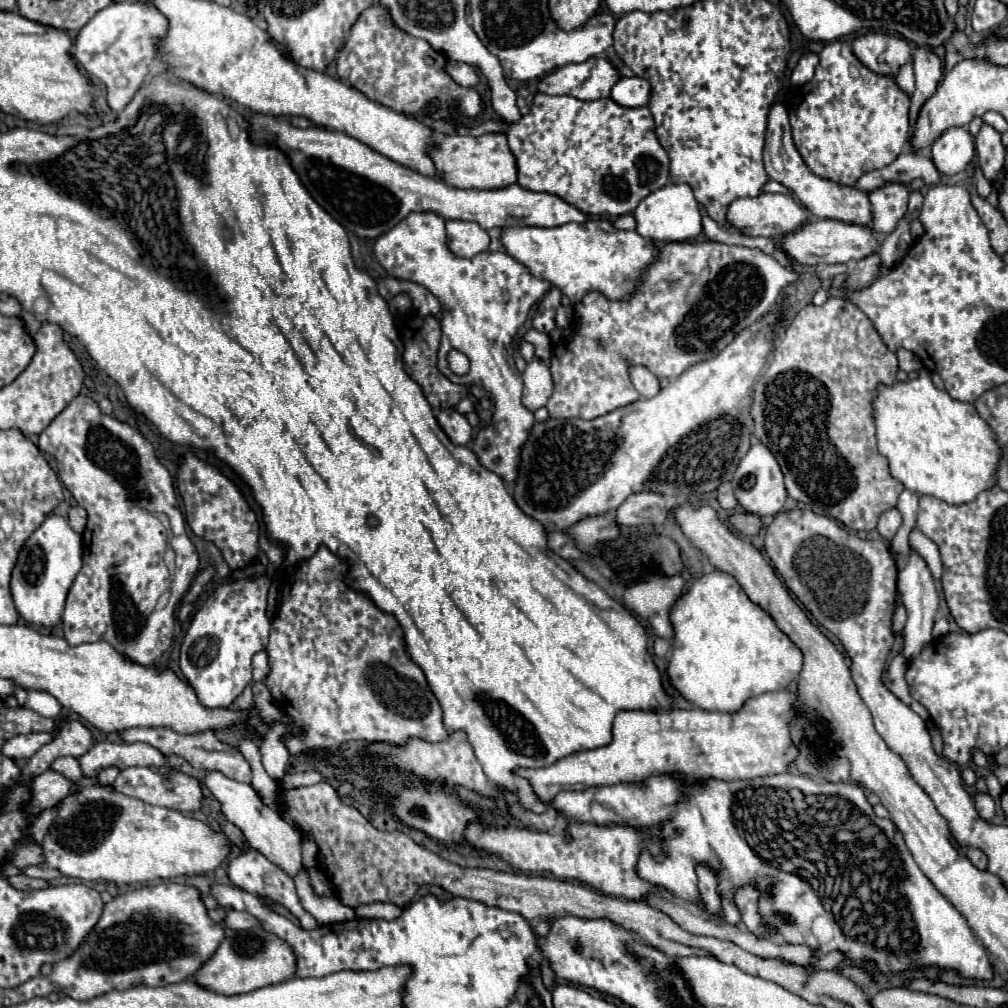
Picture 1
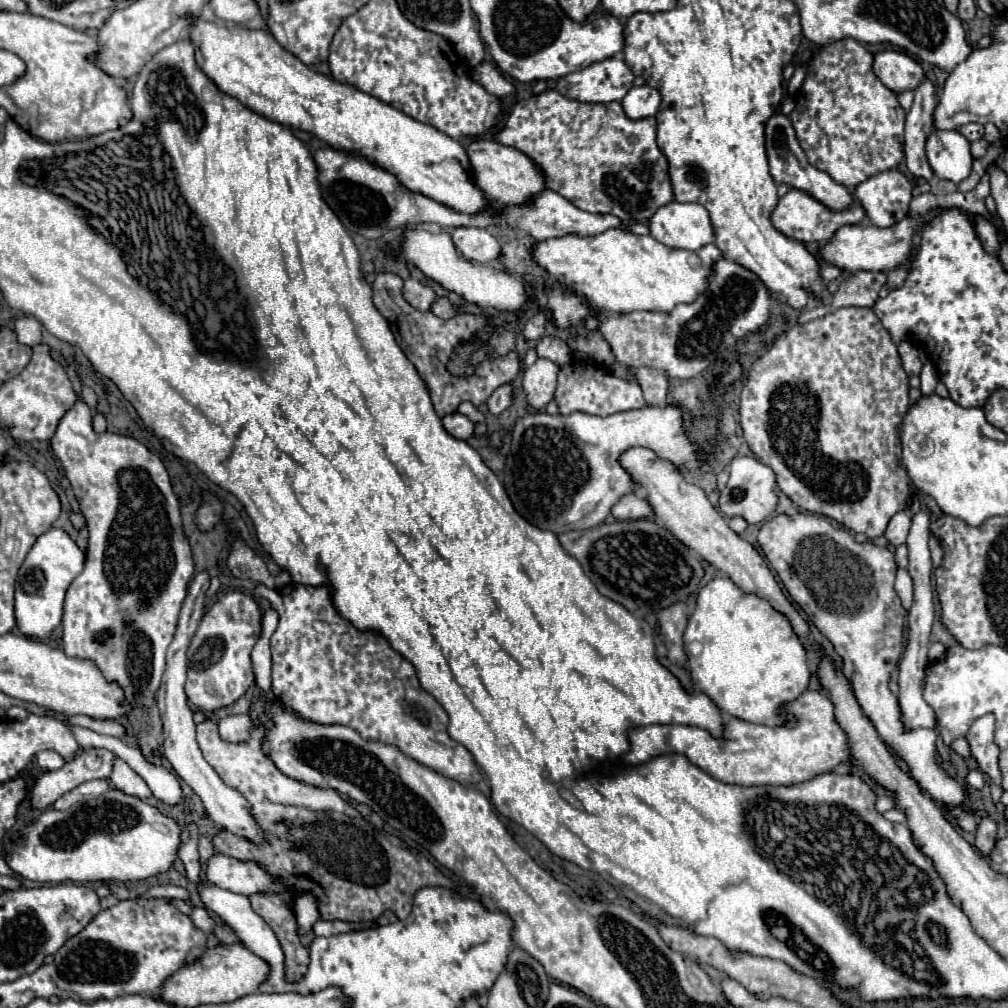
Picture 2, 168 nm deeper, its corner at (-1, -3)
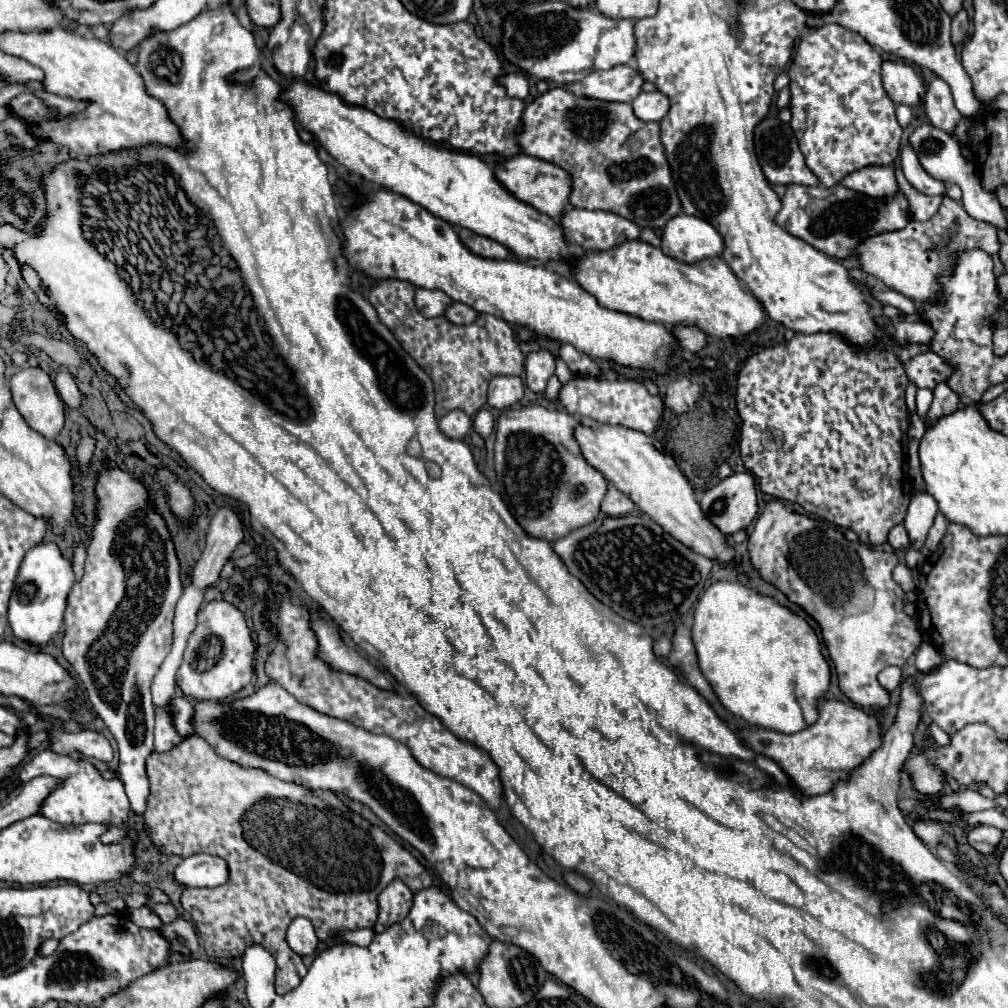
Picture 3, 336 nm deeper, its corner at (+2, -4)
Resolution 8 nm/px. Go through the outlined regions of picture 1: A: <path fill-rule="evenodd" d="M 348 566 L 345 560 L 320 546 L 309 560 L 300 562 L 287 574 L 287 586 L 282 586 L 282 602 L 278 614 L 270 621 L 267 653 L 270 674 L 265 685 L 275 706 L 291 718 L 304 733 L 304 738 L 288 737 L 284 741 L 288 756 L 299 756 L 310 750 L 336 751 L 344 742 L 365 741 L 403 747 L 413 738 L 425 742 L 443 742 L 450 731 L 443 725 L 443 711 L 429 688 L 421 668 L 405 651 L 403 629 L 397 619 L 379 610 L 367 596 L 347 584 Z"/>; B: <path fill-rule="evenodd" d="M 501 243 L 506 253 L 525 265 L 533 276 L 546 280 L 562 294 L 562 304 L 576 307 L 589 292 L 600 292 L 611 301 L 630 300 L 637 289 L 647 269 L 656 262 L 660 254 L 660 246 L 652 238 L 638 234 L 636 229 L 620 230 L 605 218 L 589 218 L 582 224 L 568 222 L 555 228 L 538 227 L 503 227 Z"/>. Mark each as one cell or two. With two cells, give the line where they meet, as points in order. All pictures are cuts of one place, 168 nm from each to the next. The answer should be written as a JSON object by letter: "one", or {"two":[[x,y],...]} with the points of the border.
{"A":"one","B":"one"}

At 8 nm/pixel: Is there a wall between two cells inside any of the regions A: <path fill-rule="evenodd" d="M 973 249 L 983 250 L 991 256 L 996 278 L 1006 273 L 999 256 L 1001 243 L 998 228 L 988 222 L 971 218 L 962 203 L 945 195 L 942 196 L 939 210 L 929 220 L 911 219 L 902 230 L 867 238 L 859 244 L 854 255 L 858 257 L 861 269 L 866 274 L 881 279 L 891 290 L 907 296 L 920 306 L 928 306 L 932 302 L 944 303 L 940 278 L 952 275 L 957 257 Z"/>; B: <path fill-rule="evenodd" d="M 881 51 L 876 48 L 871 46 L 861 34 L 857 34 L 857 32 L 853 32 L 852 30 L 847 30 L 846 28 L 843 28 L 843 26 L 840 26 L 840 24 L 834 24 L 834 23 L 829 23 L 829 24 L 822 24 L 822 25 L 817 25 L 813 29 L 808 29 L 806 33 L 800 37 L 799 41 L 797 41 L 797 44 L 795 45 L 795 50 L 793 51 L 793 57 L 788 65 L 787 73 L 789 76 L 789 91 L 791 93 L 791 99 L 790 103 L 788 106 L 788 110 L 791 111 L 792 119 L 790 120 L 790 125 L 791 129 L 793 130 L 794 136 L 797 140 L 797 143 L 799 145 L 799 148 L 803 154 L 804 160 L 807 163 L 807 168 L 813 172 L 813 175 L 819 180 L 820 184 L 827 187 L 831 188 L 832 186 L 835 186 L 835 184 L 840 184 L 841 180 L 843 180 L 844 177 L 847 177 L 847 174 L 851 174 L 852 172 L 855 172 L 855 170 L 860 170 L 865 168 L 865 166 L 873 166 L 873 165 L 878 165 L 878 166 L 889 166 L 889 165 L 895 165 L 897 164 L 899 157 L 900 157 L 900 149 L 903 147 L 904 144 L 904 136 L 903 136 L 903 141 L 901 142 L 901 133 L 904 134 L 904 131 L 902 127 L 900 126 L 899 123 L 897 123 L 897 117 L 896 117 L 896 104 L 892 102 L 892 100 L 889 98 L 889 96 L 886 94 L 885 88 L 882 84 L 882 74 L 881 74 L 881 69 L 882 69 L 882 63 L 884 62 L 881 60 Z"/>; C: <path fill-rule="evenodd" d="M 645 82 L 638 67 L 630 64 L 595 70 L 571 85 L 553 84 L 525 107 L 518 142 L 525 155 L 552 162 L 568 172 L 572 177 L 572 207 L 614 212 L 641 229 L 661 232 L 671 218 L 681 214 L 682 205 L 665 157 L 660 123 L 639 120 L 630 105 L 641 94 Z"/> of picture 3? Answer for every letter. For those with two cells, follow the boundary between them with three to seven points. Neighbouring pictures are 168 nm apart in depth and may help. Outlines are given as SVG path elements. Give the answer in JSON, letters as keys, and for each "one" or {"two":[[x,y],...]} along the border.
{"A":"one","B":"one","C":{"two":[[564,86],[577,95],[594,97],[599,100],[629,103]]}}

